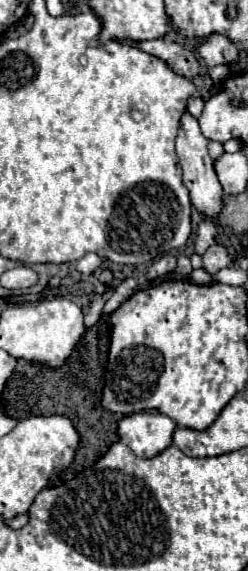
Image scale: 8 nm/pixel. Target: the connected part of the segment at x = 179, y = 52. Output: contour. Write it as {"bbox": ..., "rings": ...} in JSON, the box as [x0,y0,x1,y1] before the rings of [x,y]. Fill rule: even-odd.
{"bbox":[135,38,199,80],"rings":[[[159,38],[159,40],[135,42],[135,46],[147,54],[153,54],[153,56],[165,60],[177,74],[183,74],[185,78],[193,80],[199,74],[197,56],[191,50],[187,50],[185,46],[179,46],[177,42],[171,42],[167,38]]]}

